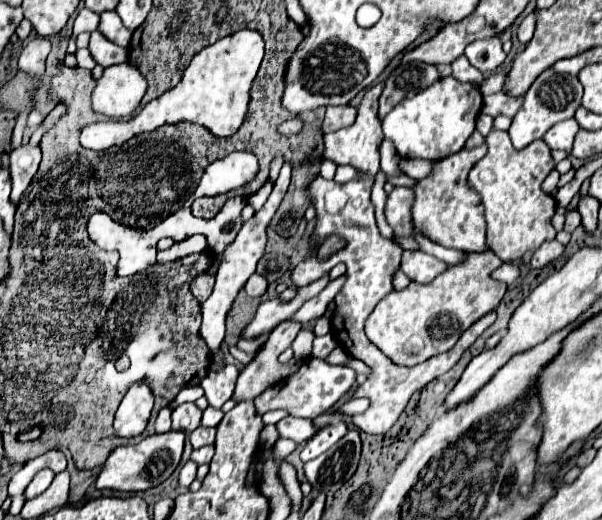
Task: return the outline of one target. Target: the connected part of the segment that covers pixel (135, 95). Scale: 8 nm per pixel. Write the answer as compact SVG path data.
M109 66L93 90L93 110L111 118L129 118L147 92L145 76L129 66Z

